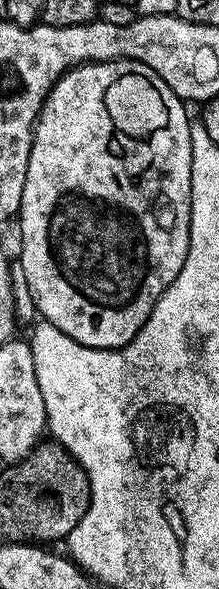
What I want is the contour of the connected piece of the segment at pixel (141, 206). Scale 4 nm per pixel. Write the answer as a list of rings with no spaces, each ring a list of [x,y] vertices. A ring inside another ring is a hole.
[[[92,61],[64,73],[43,101],[39,118],[31,131],[29,167],[25,171],[25,191],[17,214],[19,221],[19,265],[23,268],[23,281],[33,304],[39,308],[38,316],[53,323],[69,339],[94,349],[120,349],[128,345],[149,319],[157,299],[177,279],[177,271],[189,255],[191,230],[191,153],[192,118],[187,118],[188,106],[145,63],[136,61]]]

